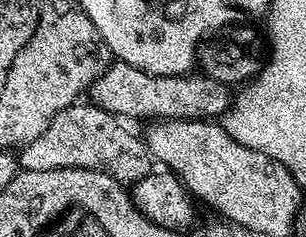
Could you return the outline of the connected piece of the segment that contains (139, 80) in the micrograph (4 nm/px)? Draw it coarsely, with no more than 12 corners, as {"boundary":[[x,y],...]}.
{"boundary":[[119,60],[91,105],[121,120],[216,120],[230,90],[203,72],[154,76]]}

